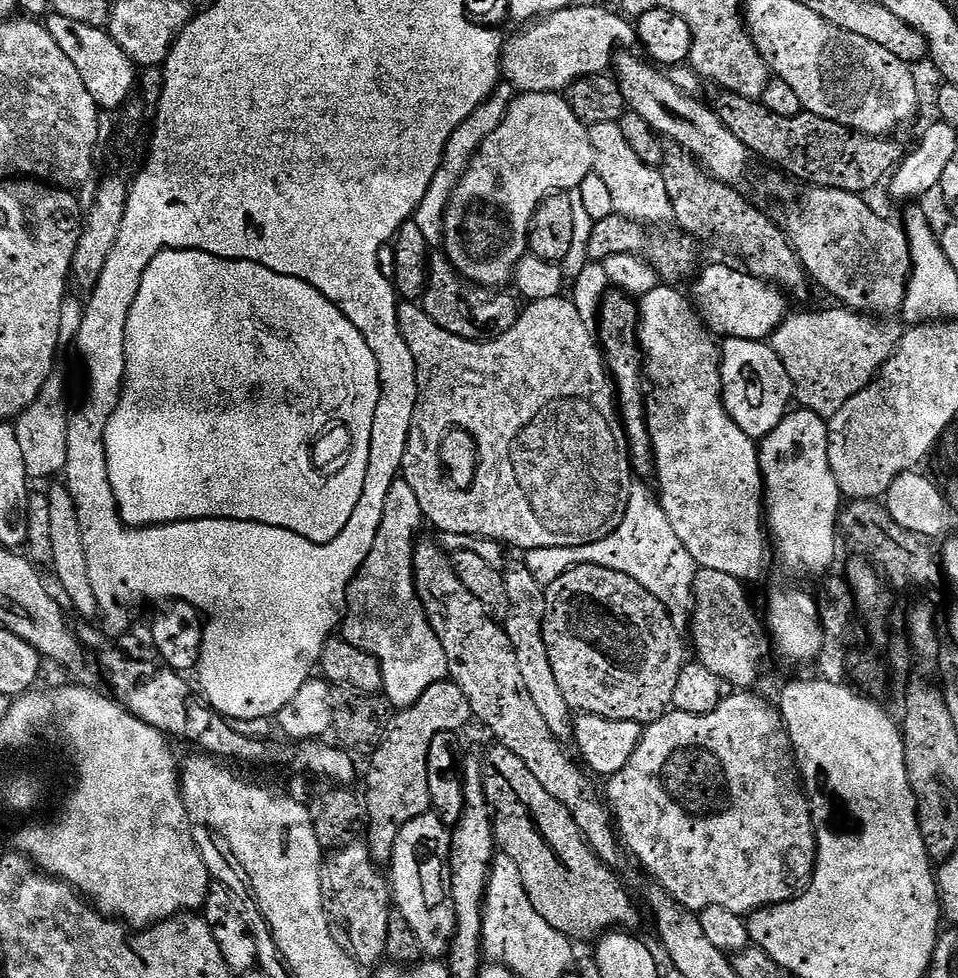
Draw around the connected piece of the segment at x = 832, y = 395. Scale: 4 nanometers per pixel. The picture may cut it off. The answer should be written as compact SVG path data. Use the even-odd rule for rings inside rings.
M843 306L832 307L836 308L825 312L793 311L770 337L772 348L792 380L795 403L825 418L836 416L854 394L876 378L898 343L891 330L879 324L884 323L879 319Z

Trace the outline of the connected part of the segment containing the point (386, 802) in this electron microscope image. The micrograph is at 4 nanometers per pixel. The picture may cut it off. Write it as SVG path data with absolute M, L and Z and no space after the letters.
M451 679L438 682L414 702L414 706L399 709L391 717L390 727L384 740L371 753L368 777L364 780L362 797L367 809L366 843L372 861L381 866L391 865L394 842L406 822L433 811L434 801L428 781L430 742L439 732L460 732L474 717L466 694L458 690Z

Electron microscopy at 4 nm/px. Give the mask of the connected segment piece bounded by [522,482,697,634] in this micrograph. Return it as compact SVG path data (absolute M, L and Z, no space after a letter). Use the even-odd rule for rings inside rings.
M644 482L633 483L622 526L618 526L614 534L586 546L530 548L522 564L530 570L530 574L534 574L539 584L545 586L558 582L562 574L583 564L597 564L606 570L618 570L618 574L626 574L634 578L638 586L650 590L650 594L662 602L676 629L684 634L689 631L692 622L692 591L697 566L690 556L690 550L686 550L678 534L674 534L674 526L670 526L670 518L666 518L666 510L660 504L657 493L640 483Z

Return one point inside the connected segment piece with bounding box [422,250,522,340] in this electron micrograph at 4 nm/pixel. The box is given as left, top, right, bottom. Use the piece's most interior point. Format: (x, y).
(469, 311)

